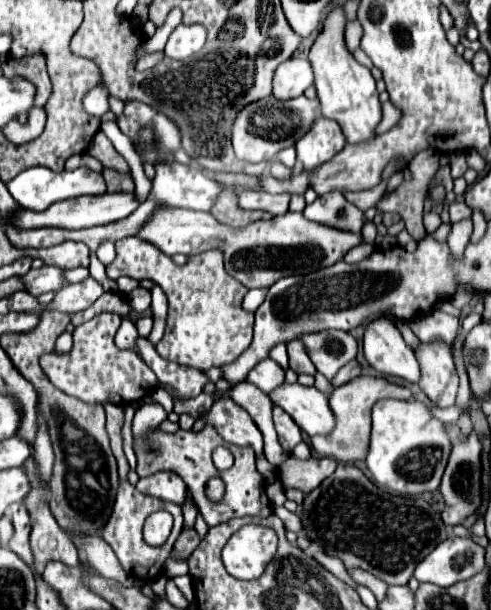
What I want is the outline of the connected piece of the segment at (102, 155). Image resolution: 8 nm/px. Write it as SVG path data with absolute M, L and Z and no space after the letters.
M98 131L90 143L90 151L88 151L92 157L96 157L104 167L110 167L114 171L124 171L124 175L130 175L130 167L126 163L126 159L112 147L110 139Z

